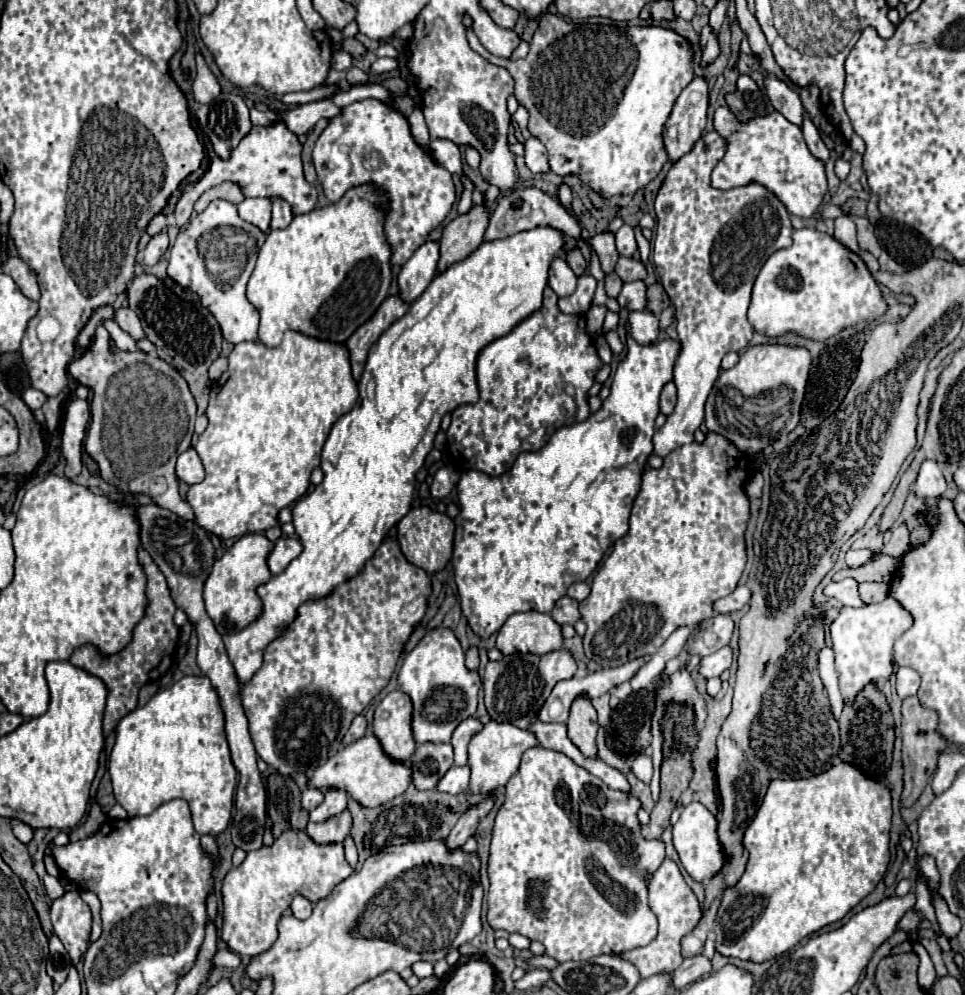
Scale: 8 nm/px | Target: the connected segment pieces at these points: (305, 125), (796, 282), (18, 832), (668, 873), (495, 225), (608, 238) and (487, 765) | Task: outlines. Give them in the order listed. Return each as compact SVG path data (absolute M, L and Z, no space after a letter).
M325 98L319 102L309 102L309 104L301 104L301 106L291 108L283 116L283 122L295 134L307 134L317 124L317 120L333 118L337 114L339 114L339 108L329 98Z
M801 228L793 232L793 244L789 248L773 252L763 264L759 276L753 284L753 296L749 304L749 322L751 326L767 336L781 336L787 330L795 330L801 336L823 340L839 332L843 326L857 324L861 320L879 318L885 312L885 300L873 276L869 274L865 262L839 244L833 236L819 232L815 228Z
M11 820L11 828L13 828L13 834L23 842L23 844L29 844L33 840L33 828L19 822L19 820Z
M665 860L661 864L661 868L653 874L653 878L649 880L649 904L659 920L659 934L655 936L655 940L651 944L647 944L643 948L635 948L633 952L621 952L621 958L633 962L639 968L643 978L653 976L657 972L673 972L677 966L681 966L683 956L681 956L679 942L685 934L693 932L693 928L701 920L699 902L697 902L695 894L691 892L691 888L685 884L677 864L671 860Z
M525 186L525 188L515 188L515 190L507 190L499 200L497 206L493 210L493 216L489 220L489 228L485 232L485 240L495 240L495 238L507 238L513 236L521 230L529 230L535 226L553 226L557 230L563 230L567 236L571 238L581 238L579 230L577 230L577 222L573 216L567 214L567 210L549 194L545 194L541 188L537 186Z
M601 232L601 234L595 236L595 238L591 238L589 244L595 244L593 250L595 250L595 254L597 254L599 260L601 260L601 268L603 268L605 274L609 274L609 272L614 271L619 254L615 246L615 236L613 236L613 232Z
M487 722L485 728L473 736L469 744L469 766L471 766L471 782L469 790L475 794L489 794L507 784L507 780L517 772L521 756L525 750L539 746L537 736L531 730L521 730L509 722Z

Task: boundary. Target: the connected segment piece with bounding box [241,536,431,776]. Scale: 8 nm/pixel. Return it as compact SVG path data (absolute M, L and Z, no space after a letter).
M385 538L383 544L377 548L377 552L367 560L363 572L359 572L357 576L349 578L345 584L341 584L339 588L333 588L327 596L323 598L311 598L307 602L303 602L297 610L297 616L295 620L281 632L281 636L273 638L267 646L265 646L265 652L263 652L263 664L261 668L253 674L253 678L243 686L243 692L241 692L241 698L243 698L243 708L245 708L245 714L249 718L249 730L251 730L251 738L253 738L253 744L257 748L257 754L269 764L273 766L277 772L285 774L285 776L291 776L291 774L297 774L297 772L313 772L317 770L321 764L325 764L325 760L329 760L329 756L333 756L339 748L341 748L341 740L345 736L345 732L349 730L353 718L357 714L361 714L369 702L389 684L393 672L395 672L395 666L401 658L401 652L405 648L405 642L409 640L411 632L415 630L415 626L421 622L421 618L425 616L425 610L427 610L427 598L431 596L431 578L427 576L425 570L413 566L411 562L407 562L407 558L403 556L401 548L399 548L399 542L395 538Z

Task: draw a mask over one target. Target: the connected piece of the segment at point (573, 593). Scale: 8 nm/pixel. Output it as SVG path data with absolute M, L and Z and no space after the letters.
M577 582L577 584L573 584L571 588L569 588L569 596L571 598L575 598L575 600L585 600L587 596L589 596L589 592L591 592L591 588L589 588L589 584L587 582Z

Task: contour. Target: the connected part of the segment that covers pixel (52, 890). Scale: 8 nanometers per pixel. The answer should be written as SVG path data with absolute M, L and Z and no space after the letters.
M49 874L43 878L43 882L45 882L45 890L47 890L49 898L57 898L57 896L61 896L65 892L63 886L59 884L59 880L53 878L53 876L49 876Z

